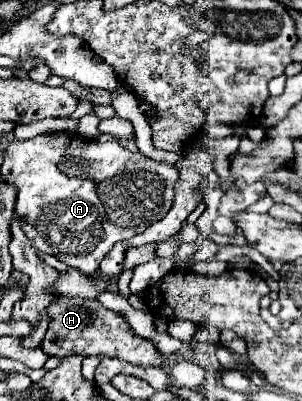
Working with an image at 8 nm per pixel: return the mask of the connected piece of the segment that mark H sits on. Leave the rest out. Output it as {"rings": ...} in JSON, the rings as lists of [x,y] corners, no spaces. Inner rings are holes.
{"rings":[[[58,296],[54,304],[48,308],[50,324],[48,332],[42,340],[42,350],[48,356],[94,356],[102,354],[108,358],[120,358],[124,362],[130,362],[134,366],[142,368],[170,368],[172,360],[158,352],[158,348],[140,336],[132,332],[132,328],[126,324],[126,320],[102,306],[98,300],[84,300],[84,298],[68,298]]]}

